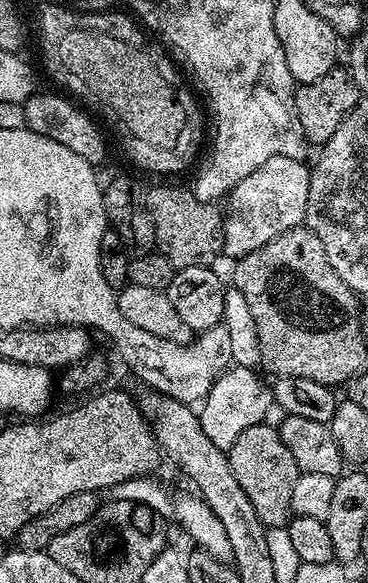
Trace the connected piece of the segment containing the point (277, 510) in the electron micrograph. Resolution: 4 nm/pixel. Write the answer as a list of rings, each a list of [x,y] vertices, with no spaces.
[[[260,422],[247,428],[247,432],[239,432],[239,440],[231,444],[227,453],[231,472],[235,480],[239,480],[247,500],[251,500],[251,508],[255,508],[255,516],[259,516],[259,520],[266,528],[288,527],[289,519],[294,517],[291,496],[299,471],[295,459],[291,457],[291,451],[287,449],[287,444],[283,444],[279,436],[277,426],[269,425]]]

